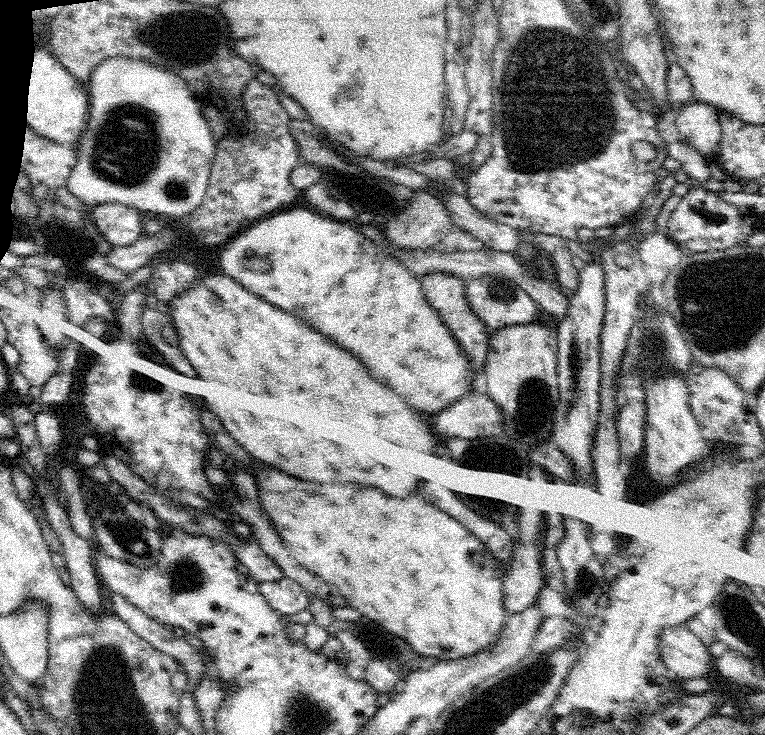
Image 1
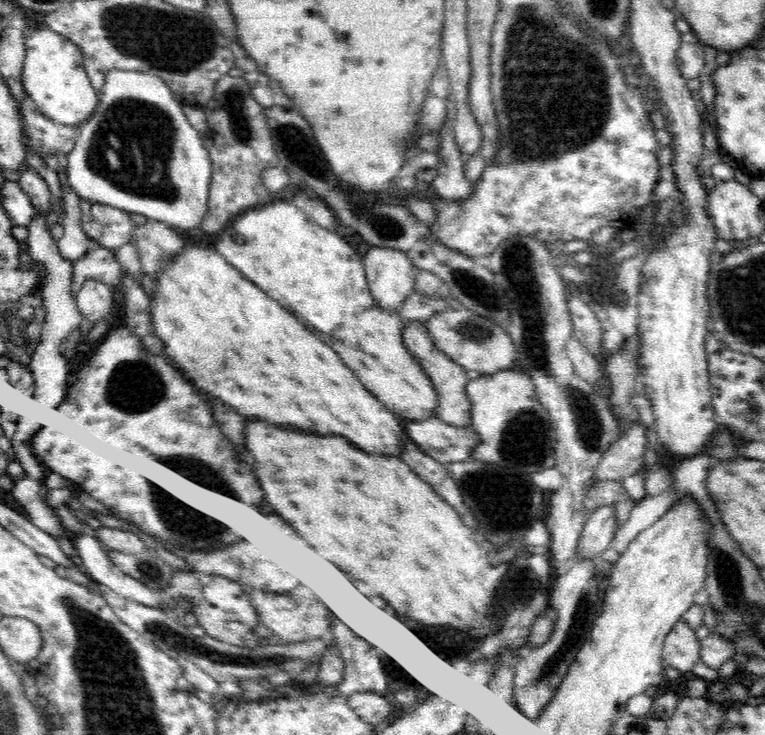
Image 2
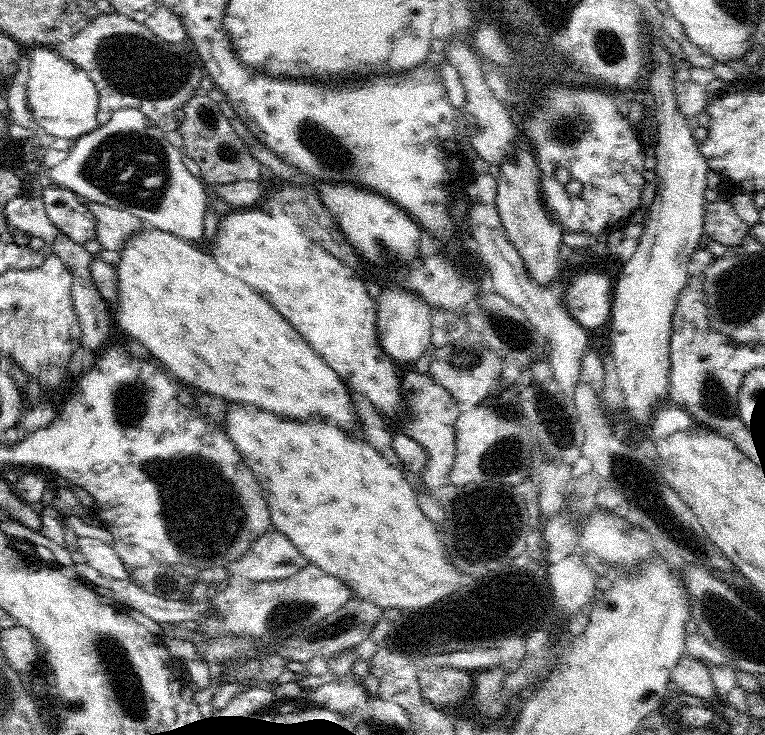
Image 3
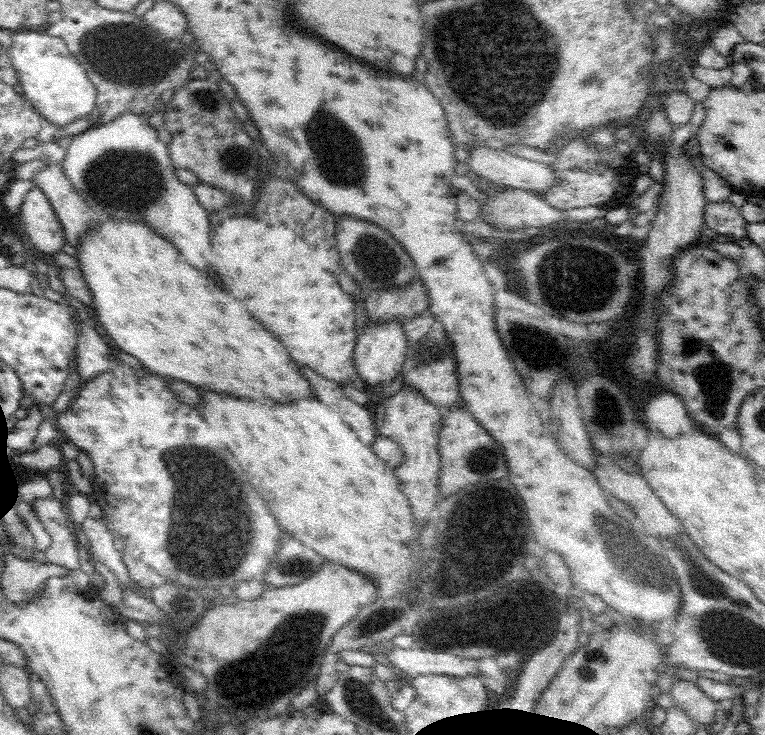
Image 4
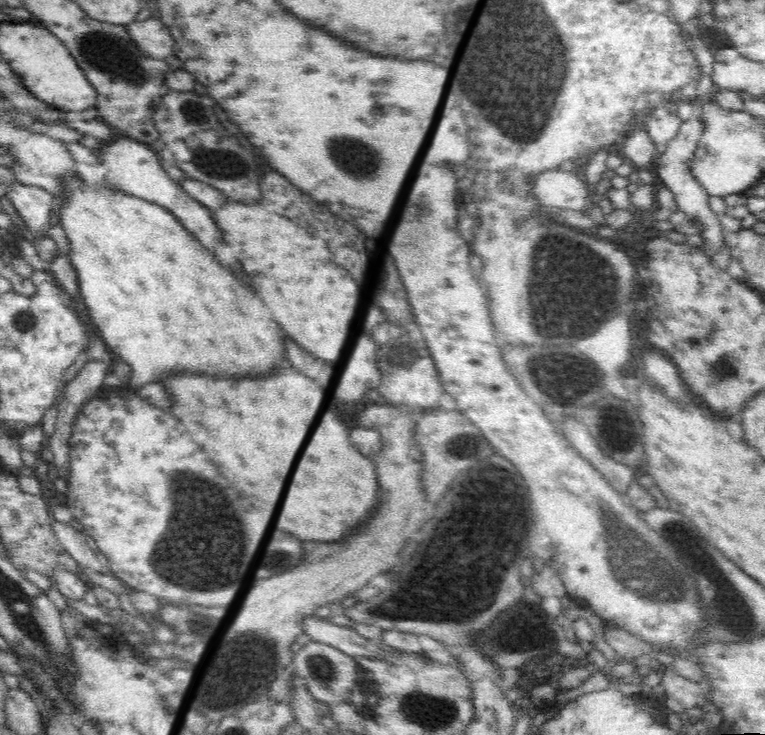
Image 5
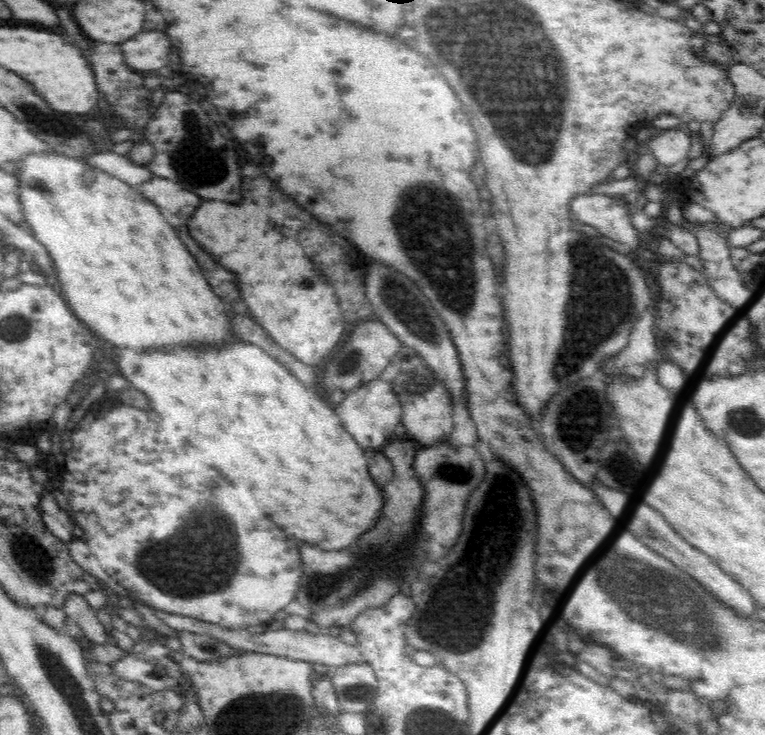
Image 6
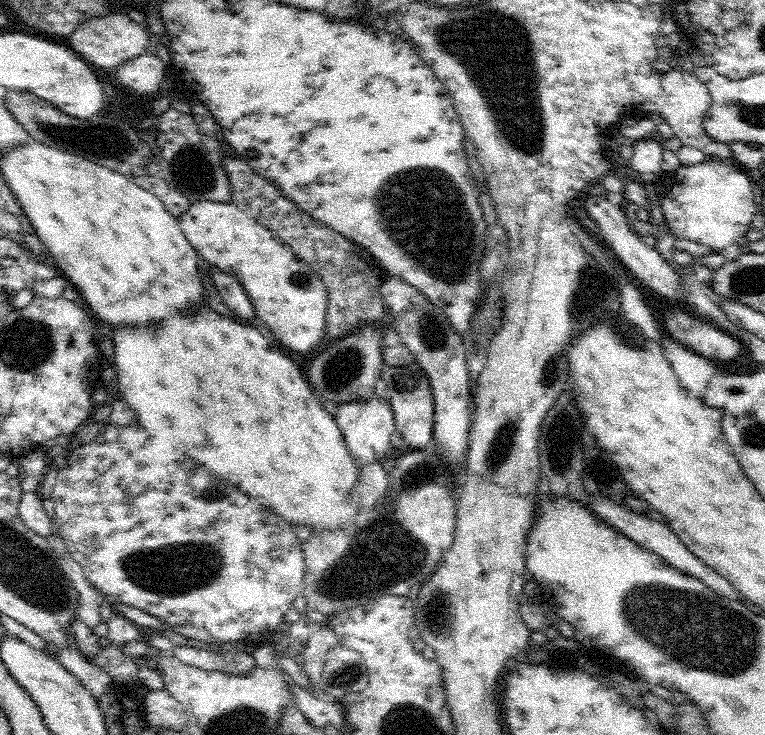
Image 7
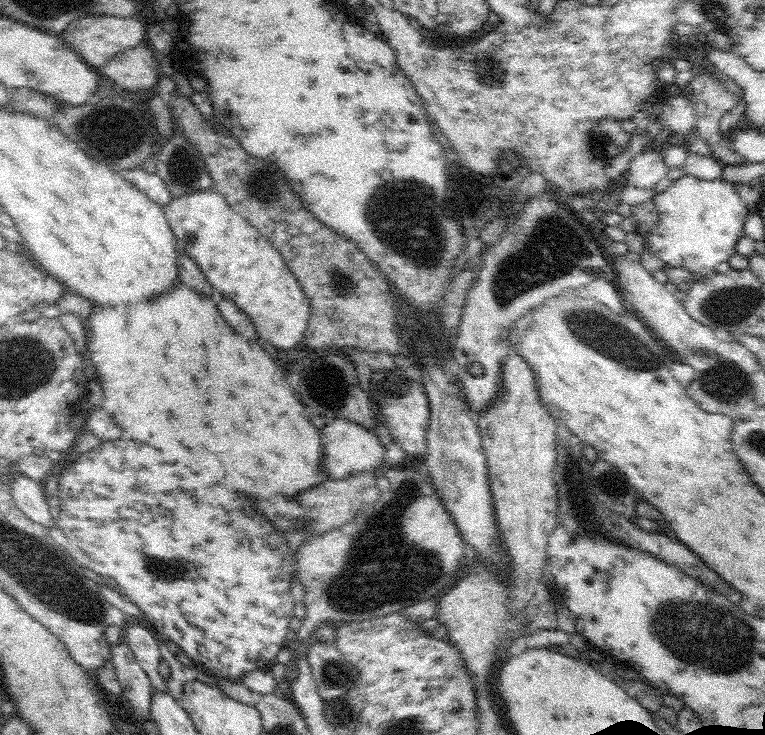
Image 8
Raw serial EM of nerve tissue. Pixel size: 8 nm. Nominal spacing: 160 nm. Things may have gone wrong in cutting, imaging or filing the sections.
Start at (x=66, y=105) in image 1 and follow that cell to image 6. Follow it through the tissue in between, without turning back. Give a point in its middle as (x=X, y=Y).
(x=49, y=62)

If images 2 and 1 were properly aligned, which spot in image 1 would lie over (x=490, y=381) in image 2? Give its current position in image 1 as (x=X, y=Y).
(x=499, y=354)

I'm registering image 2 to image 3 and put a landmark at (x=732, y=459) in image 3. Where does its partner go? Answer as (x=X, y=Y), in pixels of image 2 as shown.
(x=757, y=465)

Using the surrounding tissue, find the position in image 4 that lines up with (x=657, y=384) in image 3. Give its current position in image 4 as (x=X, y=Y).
(x=664, y=392)

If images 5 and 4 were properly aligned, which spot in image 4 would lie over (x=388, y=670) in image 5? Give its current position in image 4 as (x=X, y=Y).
(x=405, y=675)

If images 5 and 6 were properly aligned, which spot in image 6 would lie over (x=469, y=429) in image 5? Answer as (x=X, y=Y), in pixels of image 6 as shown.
(x=484, y=451)

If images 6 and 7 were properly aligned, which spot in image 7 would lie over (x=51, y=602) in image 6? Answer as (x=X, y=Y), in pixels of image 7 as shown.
(x=40, y=600)

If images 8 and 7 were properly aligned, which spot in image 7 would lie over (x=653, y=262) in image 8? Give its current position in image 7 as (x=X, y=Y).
(x=662, y=249)

